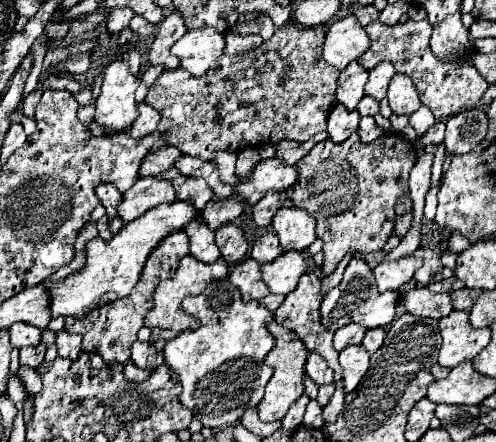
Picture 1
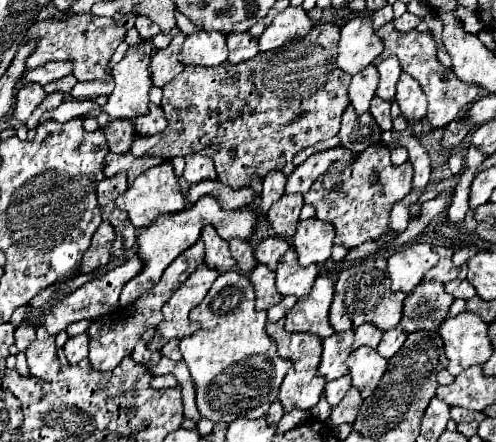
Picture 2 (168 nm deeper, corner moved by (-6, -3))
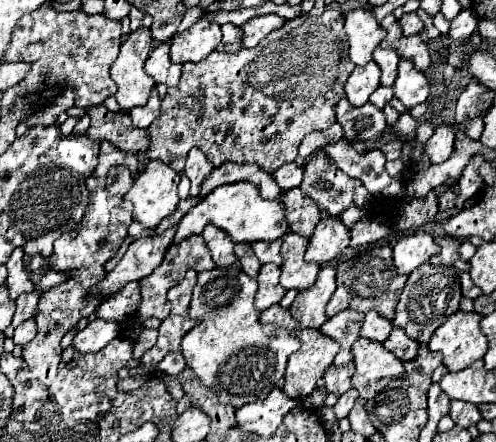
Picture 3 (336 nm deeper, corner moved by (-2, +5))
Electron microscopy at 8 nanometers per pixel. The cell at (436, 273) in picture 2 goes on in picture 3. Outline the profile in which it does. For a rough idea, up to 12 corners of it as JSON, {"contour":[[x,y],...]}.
{"contour":[[440,236],[440,254],[430,264],[450,266],[458,256],[460,240]]}

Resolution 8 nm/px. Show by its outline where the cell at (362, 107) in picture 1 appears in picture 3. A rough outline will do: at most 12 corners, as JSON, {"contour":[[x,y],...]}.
{"contour":[[378,86],[370,102],[378,108],[390,102],[392,88]]}

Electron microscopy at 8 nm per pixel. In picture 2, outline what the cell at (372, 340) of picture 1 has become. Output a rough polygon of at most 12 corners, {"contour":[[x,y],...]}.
{"contour":[[386,330],[378,344],[380,356],[392,358],[402,348],[406,332]]}

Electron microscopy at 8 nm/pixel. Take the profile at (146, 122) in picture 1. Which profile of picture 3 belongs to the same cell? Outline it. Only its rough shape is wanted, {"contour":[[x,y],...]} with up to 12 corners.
{"contour":[[152,88],[146,106],[130,110],[136,128],[148,128],[160,114],[160,98]]}

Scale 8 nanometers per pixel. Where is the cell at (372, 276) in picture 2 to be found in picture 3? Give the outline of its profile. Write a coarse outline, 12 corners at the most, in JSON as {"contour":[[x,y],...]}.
{"contour":[[372,248],[338,264],[328,302],[376,310],[394,320],[406,276],[394,272],[392,248]]}

